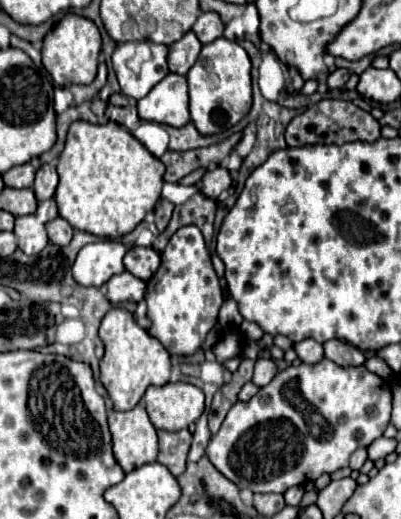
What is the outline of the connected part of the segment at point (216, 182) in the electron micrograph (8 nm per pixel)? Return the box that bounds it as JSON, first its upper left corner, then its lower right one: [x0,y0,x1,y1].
[201,166,231,198]

